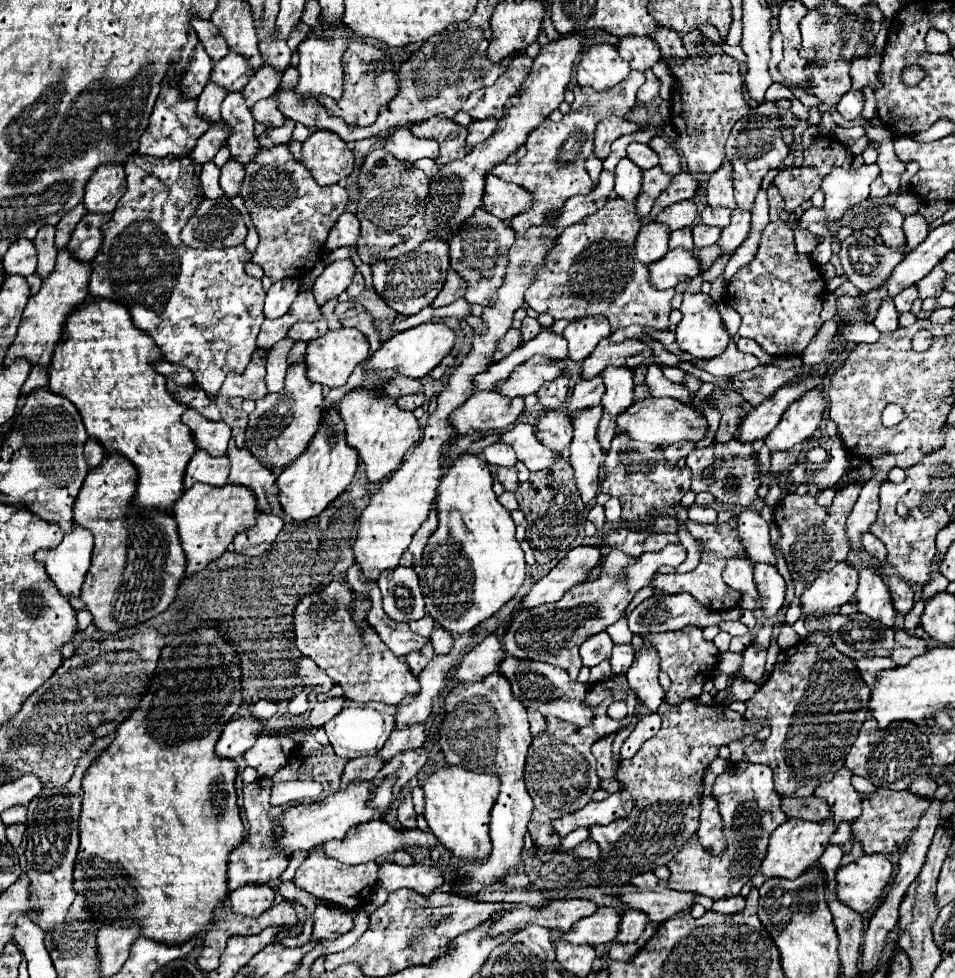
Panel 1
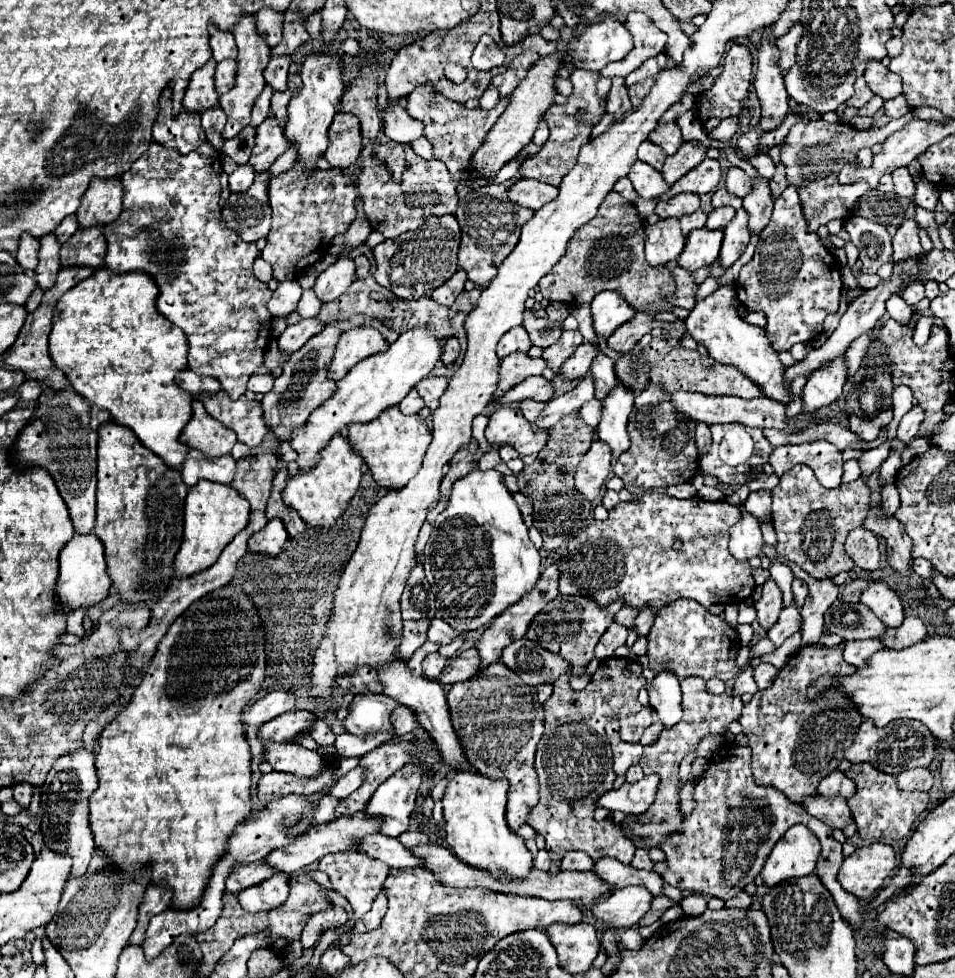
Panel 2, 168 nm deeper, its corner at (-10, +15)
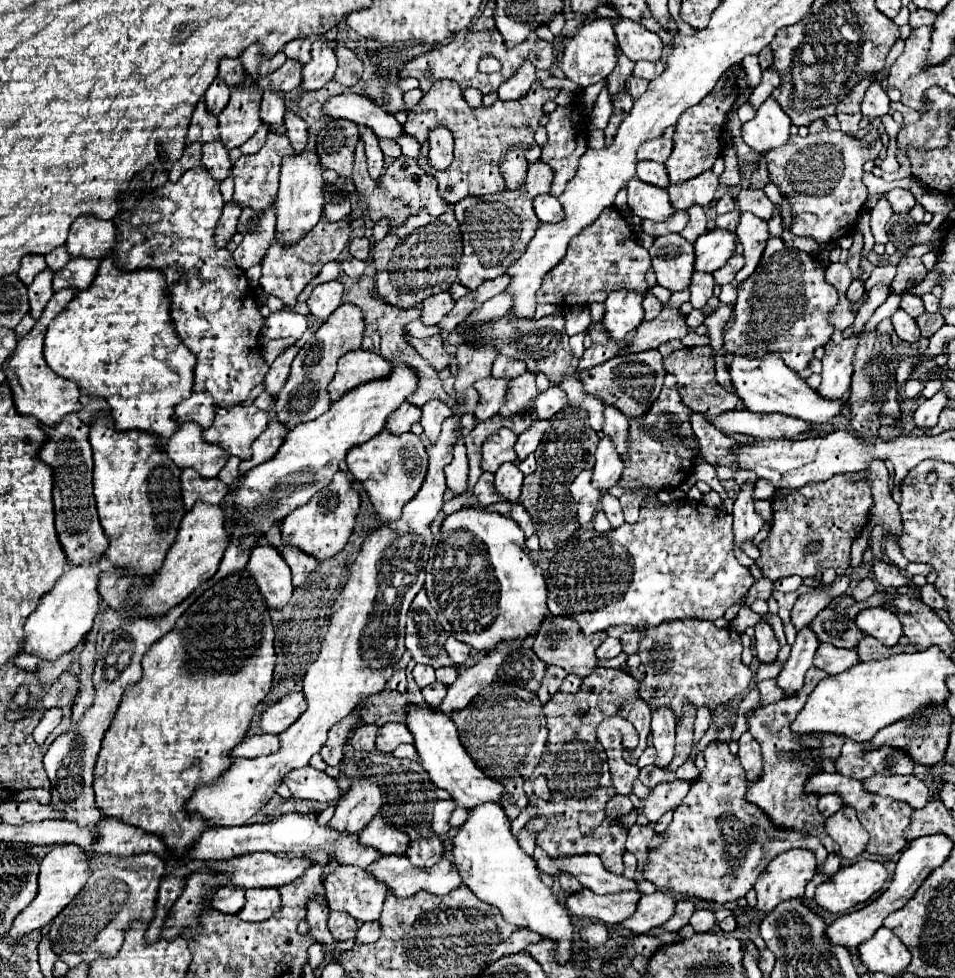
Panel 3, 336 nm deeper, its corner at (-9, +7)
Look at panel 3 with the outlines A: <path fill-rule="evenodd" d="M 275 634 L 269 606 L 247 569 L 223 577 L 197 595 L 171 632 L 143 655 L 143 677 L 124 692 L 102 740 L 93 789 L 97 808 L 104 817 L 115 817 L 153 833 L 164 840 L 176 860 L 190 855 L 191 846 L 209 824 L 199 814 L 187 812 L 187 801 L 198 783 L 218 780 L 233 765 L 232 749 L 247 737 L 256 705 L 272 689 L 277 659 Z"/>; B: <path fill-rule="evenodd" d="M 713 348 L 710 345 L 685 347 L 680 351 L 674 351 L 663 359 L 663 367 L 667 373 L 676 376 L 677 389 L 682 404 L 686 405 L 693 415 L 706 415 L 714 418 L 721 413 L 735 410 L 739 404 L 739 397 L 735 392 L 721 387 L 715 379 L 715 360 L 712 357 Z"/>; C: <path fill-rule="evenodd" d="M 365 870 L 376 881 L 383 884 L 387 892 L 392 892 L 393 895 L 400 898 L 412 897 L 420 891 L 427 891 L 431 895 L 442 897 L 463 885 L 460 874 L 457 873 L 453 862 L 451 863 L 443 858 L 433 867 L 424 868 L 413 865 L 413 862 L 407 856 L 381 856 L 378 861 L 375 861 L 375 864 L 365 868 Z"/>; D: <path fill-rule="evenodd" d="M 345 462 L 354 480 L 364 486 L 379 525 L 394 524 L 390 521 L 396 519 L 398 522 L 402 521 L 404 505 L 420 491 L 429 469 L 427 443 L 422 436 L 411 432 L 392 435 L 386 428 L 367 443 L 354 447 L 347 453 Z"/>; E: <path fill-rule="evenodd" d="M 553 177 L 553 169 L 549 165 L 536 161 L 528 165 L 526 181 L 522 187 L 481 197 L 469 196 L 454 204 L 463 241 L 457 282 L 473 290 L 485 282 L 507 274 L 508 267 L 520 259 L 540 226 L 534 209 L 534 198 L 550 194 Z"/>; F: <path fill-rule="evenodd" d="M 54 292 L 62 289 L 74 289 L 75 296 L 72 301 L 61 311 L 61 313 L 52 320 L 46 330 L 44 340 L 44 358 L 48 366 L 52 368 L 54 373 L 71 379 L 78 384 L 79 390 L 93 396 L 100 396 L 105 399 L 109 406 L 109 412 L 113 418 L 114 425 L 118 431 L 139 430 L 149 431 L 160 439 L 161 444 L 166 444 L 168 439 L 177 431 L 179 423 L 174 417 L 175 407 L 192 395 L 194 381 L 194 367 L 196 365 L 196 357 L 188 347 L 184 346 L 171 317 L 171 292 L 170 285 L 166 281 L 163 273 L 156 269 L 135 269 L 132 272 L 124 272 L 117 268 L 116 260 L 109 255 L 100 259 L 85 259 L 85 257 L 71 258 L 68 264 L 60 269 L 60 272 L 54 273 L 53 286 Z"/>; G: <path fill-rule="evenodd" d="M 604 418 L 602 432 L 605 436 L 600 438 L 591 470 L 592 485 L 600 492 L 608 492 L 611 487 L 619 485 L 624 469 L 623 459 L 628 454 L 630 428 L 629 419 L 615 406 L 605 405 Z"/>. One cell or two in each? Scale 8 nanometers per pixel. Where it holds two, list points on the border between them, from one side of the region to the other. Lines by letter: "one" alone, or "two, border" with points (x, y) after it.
A: one
B: one
C: one
D: one
E: one
F: two, border (101, 260), (98, 263), (91, 283), (83, 290), (75, 292)
G: two, border (605, 436), (610, 438), (622, 460)

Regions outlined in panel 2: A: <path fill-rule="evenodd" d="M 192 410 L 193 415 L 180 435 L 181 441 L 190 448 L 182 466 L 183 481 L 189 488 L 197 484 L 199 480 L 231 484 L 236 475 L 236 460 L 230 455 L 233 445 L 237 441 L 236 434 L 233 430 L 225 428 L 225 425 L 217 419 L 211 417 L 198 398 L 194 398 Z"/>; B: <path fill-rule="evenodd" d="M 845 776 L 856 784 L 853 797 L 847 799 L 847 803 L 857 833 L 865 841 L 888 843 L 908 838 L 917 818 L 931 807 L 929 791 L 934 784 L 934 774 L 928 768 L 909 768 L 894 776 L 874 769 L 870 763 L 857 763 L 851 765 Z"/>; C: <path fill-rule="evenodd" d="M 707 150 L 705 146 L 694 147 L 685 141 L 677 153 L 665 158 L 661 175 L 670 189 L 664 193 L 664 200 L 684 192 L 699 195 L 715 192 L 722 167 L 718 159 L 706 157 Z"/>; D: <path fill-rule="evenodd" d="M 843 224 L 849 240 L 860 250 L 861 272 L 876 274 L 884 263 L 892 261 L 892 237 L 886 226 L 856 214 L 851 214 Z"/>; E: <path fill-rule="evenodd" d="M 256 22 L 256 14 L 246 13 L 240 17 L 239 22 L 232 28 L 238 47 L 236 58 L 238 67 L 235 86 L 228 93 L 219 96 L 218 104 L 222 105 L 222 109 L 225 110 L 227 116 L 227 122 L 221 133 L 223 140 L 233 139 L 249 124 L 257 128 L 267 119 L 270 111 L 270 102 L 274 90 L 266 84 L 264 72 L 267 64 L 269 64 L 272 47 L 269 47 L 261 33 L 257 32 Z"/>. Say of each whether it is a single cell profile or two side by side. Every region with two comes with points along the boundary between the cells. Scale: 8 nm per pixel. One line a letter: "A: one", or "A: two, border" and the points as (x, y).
A: two, border (190, 448), (197, 448), (210, 457), (221, 456), (225, 453), (229, 454)
B: two, border (897, 776), (898, 785), (905, 791), (926, 790), (928, 792)
C: two, border (706, 157), (695, 167), (688, 170), (670, 188)
D: one
E: two, border (266, 84), (251, 107), (250, 123)

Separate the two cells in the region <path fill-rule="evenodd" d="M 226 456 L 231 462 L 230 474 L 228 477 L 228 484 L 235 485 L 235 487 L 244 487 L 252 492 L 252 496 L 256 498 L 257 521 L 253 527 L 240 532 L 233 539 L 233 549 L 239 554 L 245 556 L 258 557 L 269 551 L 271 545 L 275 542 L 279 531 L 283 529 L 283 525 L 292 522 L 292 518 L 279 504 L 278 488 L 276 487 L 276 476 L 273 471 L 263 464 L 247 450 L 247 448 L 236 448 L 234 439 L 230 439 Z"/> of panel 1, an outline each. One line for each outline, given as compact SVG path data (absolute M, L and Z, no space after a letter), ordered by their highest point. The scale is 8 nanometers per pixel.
M230 439L226 456L231 462L228 484L244 487L256 498L258 513L273 514L283 519L284 524L292 522L292 518L279 504L276 476L273 471L247 450L236 448L234 439Z
M257 513L257 521L253 527L240 532L233 539L232 551L250 557L265 554L275 542L283 525L283 519L279 516Z

